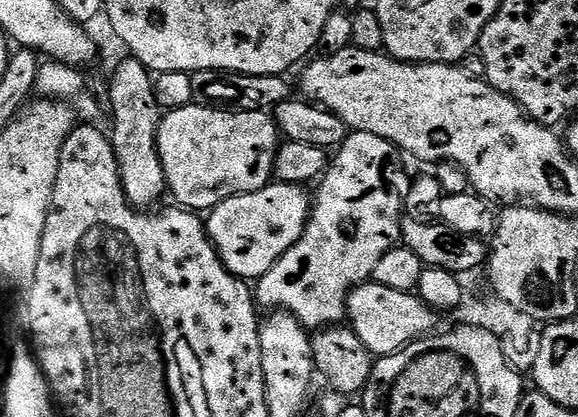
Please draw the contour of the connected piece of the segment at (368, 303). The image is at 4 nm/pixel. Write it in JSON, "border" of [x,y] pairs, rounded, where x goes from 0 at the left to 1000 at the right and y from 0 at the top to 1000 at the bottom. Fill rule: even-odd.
{"border":[[[647,674],[614,686],[602,703],[600,770],[619,815],[645,854],[663,854],[689,844],[725,811],[737,811],[756,789],[756,746],[727,717],[718,703],[702,695],[668,691]]]}

